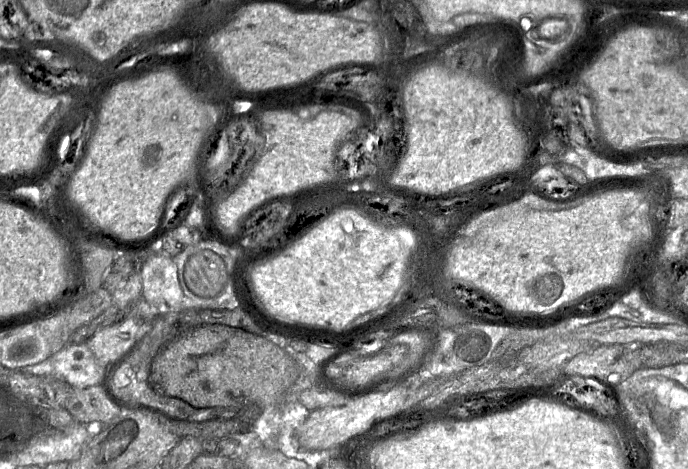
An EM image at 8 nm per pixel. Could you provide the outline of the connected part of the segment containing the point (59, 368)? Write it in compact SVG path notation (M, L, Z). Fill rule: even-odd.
M141 293L140 299L127 310L127 316L123 321L99 329L86 343L68 344L40 363L15 370L38 377L57 377L64 380L71 388L88 388L98 385L104 388L114 368L120 364L120 360L135 344L150 332L158 316L156 309L143 299Z

